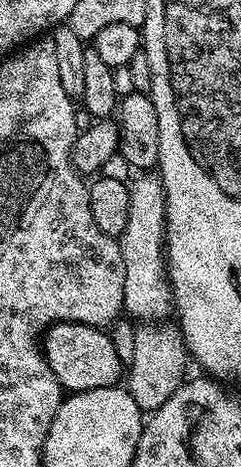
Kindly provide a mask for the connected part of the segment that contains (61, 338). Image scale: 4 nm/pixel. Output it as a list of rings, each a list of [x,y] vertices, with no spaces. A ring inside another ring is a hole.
[[[56,322],[47,327],[42,335],[41,349],[49,368],[53,368],[53,376],[57,376],[67,392],[118,386],[125,374],[125,363],[113,349],[110,333],[97,326],[86,326],[80,322]]]

